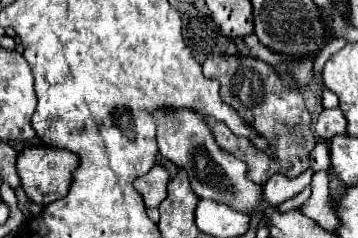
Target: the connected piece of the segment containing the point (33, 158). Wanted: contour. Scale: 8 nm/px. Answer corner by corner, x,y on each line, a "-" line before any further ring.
34,146
34,148
26,148
18,154
18,176
22,180
22,188
26,192
26,196
36,202
36,204
50,204
62,196
68,194
68,188
72,184
72,174
78,166
78,156
68,152
68,150
60,150
60,148
50,148
50,146

